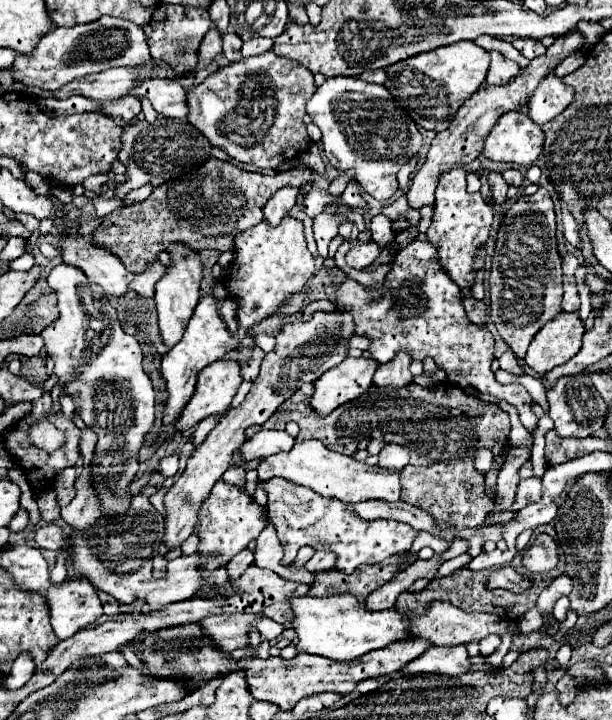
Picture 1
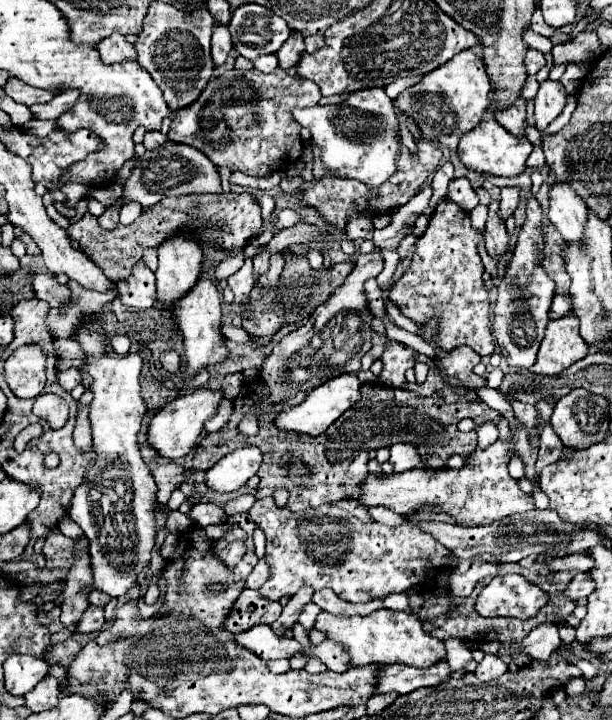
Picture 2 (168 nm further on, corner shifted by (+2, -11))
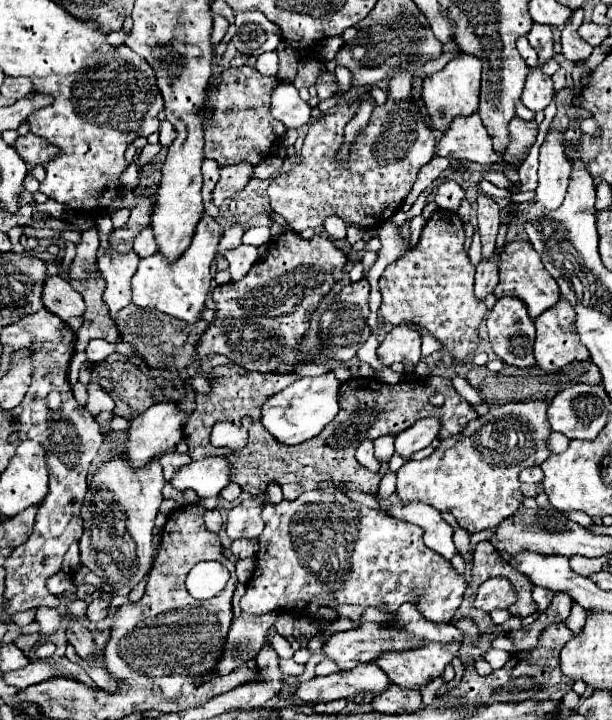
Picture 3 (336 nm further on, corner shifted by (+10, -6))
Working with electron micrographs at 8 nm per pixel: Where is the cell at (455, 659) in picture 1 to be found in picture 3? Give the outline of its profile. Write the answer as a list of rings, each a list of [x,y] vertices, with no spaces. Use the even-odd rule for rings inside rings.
[[[366,662],[354,666],[354,670],[340,670],[324,678],[316,676],[308,682],[302,682],[296,694],[306,704],[316,704],[340,698],[354,698],[356,694],[362,692],[380,694],[390,686],[392,686],[390,678],[386,678],[386,674],[382,674],[382,670],[376,664]]]

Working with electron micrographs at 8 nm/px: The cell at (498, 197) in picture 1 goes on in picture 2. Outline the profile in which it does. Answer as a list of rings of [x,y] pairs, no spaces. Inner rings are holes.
[[[492,201],[490,203],[490,213],[488,213],[488,223],[486,223],[486,233],[484,233],[484,241],[486,241],[486,253],[500,261],[500,257],[508,251],[508,233],[506,233],[506,225],[502,223],[502,219],[498,217],[498,203]]]

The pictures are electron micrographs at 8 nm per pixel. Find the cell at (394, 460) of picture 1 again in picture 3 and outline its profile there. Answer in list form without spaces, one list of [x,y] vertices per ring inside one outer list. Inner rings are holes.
[[[436,418],[418,420],[414,426],[410,426],[408,430],[404,430],[394,438],[396,454],[400,454],[404,460],[410,460],[414,452],[430,446],[436,440],[438,428],[440,428],[440,422]]]

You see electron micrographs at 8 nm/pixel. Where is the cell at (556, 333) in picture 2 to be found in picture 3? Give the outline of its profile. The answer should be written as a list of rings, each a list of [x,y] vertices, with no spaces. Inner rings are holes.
[[[560,298],[550,310],[546,310],[544,314],[540,314],[534,324],[536,324],[536,342],[534,342],[534,358],[536,358],[536,366],[542,370],[550,370],[550,372],[558,372],[562,366],[574,362],[574,360],[588,360],[590,354],[586,350],[586,346],[580,342],[576,330],[574,330],[574,318],[576,312],[570,306],[570,302],[566,302],[564,298]]]

